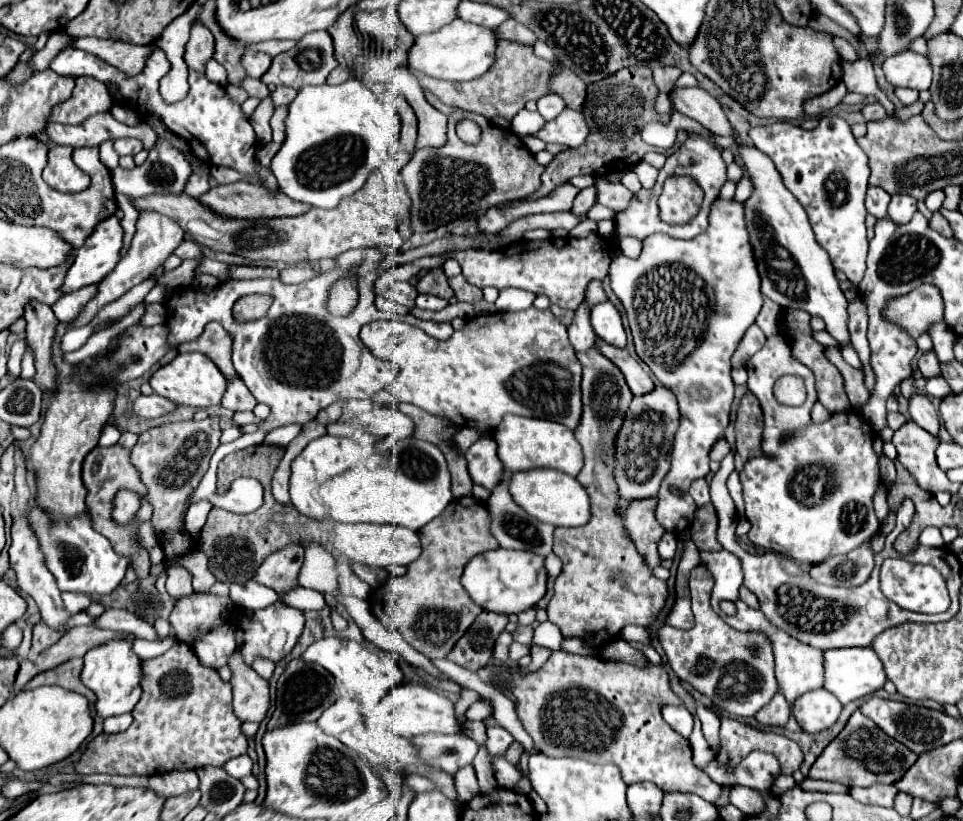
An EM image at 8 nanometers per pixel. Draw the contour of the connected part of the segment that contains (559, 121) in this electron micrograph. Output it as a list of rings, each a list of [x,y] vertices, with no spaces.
[[[564,109],[556,119],[548,121],[536,137],[540,137],[546,143],[560,143],[566,147],[580,147],[586,141],[588,125],[584,121],[584,115],[574,109]]]

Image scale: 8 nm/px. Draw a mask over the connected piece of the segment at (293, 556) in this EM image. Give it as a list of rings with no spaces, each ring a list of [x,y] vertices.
[[[288,545],[268,555],[258,567],[254,581],[284,595],[298,587],[298,573],[304,561],[304,549],[300,545]]]

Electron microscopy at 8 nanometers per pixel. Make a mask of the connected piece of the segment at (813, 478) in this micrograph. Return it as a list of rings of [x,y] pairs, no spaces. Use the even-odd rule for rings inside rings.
[[[782,335],[768,337],[766,345],[756,355],[750,357],[746,369],[748,369],[748,389],[758,397],[764,411],[762,455],[750,459],[744,471],[740,473],[740,481],[744,487],[746,519],[752,525],[748,531],[748,539],[762,549],[788,555],[794,561],[808,563],[808,565],[816,565],[834,555],[854,551],[880,529],[880,521],[876,519],[874,505],[872,505],[872,495],[876,491],[876,485],[880,483],[878,457],[872,449],[872,441],[874,441],[872,427],[868,427],[868,421],[864,421],[864,417],[853,409],[834,413],[822,425],[810,421],[810,409],[816,403],[814,375],[804,363],[794,359],[792,347]],[[782,375],[798,375],[804,379],[808,391],[804,405],[786,407],[774,399],[772,387]],[[792,429],[798,429],[796,435],[790,437],[786,443],[780,443],[780,435]]]

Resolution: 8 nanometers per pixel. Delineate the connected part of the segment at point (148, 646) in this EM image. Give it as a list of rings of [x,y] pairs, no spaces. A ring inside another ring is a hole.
[[[168,637],[168,639],[162,641],[162,643],[142,643],[142,639],[136,639],[134,645],[132,645],[132,651],[134,651],[142,661],[146,661],[146,659],[152,659],[152,657],[162,655],[162,653],[168,651],[172,645],[174,645],[174,639],[172,639],[172,637]]]

